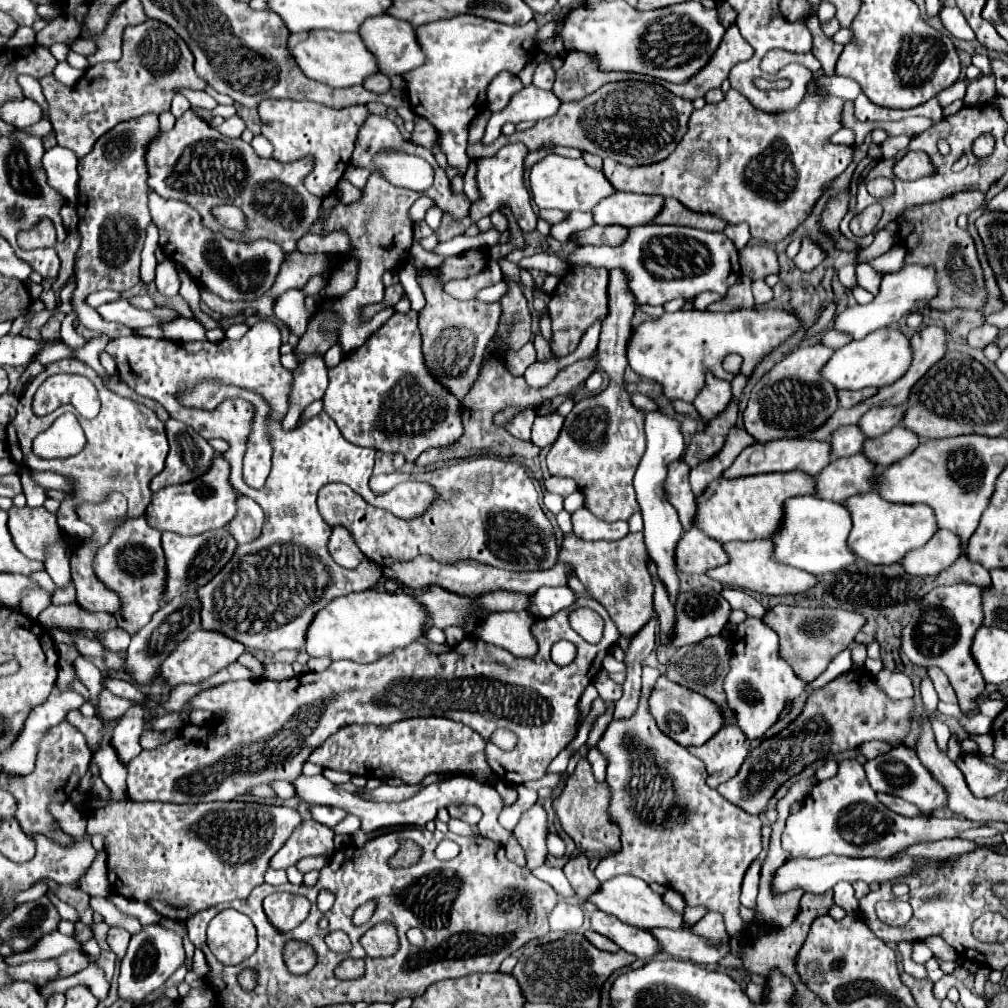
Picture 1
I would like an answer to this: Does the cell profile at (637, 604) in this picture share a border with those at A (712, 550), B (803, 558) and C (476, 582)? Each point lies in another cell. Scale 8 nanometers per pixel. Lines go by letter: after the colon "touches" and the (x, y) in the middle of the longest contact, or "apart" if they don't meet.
A: apart
B: apart
C: touches (568, 563)

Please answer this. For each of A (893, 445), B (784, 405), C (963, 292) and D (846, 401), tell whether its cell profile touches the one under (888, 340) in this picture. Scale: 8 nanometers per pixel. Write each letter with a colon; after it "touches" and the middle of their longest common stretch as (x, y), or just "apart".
A: apart
B: touches (823, 377)
C: apart
D: touches (859, 388)

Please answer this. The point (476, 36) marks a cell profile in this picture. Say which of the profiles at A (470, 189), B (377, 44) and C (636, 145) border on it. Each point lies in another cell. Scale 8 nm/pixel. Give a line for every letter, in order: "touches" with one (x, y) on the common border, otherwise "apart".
A: touches (467, 167)
B: touches (423, 52)
C: touches (466, 152)

